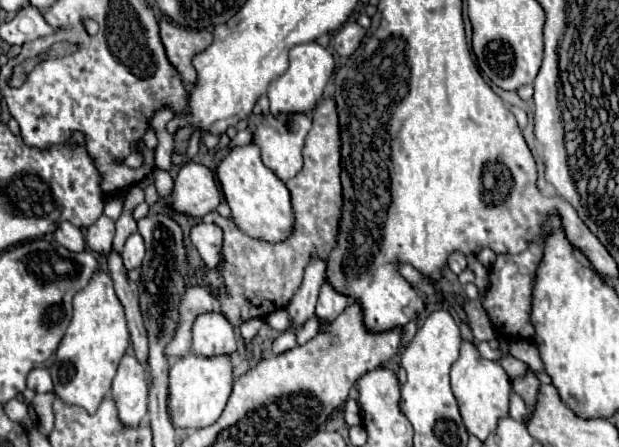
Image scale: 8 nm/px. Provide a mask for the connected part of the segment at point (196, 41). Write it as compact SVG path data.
M160 18L158 24L160 24L160 38L164 44L168 62L178 70L182 82L194 84L196 72L192 66L192 56L196 52L202 52L212 42L212 34L206 30L182 28L178 24L172 24L166 18Z

